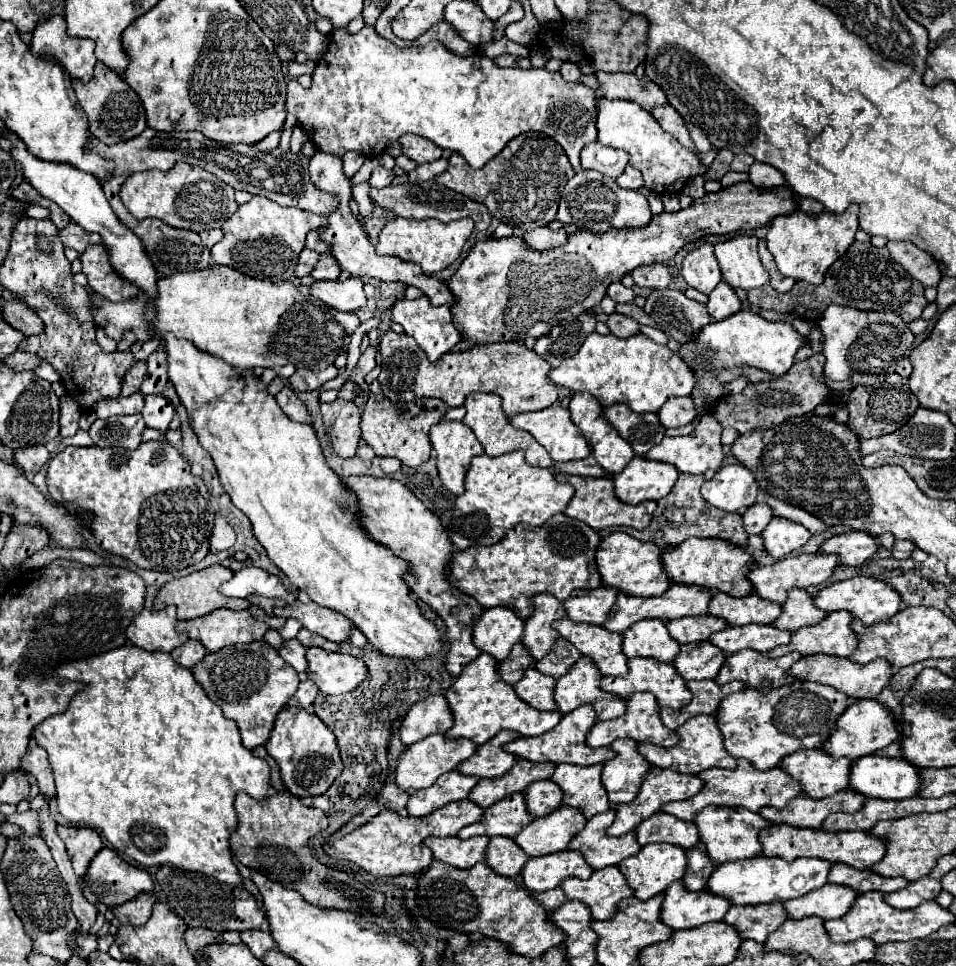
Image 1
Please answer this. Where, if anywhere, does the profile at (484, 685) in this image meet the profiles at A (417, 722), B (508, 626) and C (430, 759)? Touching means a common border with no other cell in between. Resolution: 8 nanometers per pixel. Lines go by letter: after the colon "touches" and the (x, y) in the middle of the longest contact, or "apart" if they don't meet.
A: touches (450, 713)
B: touches (490, 655)
C: touches (461, 738)

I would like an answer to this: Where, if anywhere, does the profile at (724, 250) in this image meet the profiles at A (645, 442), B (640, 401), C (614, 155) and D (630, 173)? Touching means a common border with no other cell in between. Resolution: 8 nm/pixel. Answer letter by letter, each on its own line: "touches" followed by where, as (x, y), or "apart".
A: apart
B: apart
C: apart
D: apart

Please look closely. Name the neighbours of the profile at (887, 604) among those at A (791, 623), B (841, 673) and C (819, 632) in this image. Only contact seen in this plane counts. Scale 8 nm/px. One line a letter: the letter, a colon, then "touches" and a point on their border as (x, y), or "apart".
A: touches (818, 608)
B: apart
C: touches (843, 610)

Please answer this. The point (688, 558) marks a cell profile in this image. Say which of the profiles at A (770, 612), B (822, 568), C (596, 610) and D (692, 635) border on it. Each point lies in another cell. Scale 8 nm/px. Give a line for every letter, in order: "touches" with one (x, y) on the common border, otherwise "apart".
A: touches (731, 595)
B: touches (748, 580)
C: apart
D: apart

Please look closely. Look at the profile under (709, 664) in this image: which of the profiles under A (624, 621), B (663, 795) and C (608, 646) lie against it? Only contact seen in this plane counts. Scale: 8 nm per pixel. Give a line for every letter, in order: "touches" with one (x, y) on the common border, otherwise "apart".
A: apart
B: apart
C: apart

